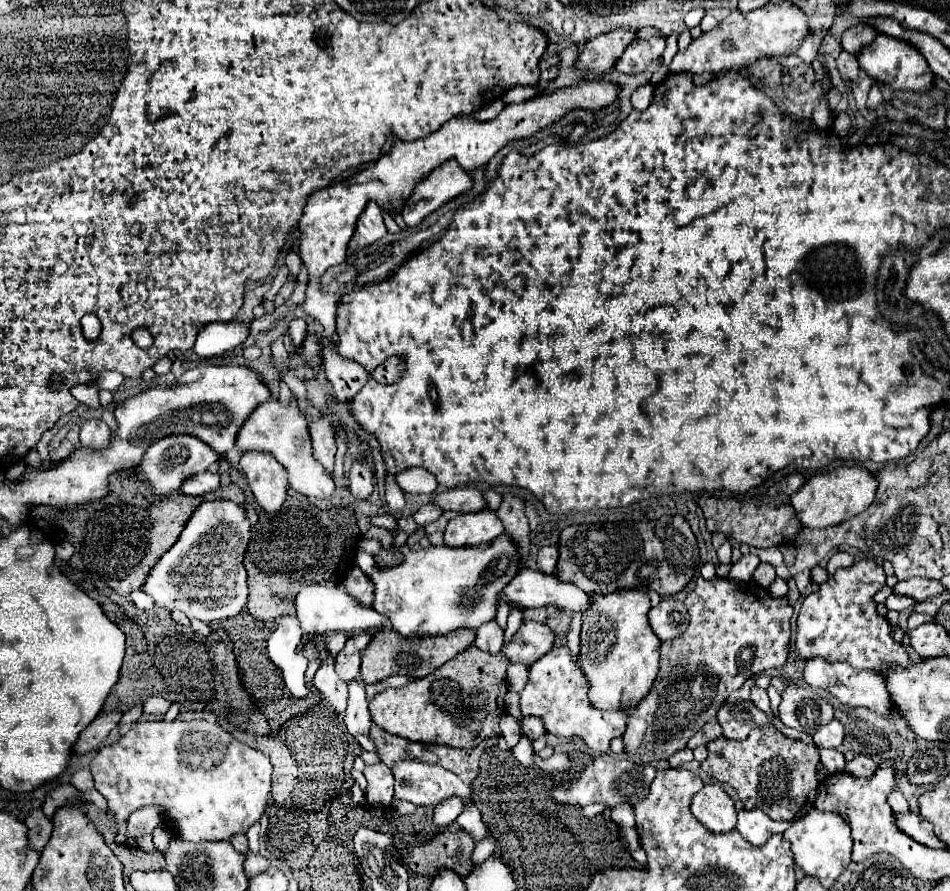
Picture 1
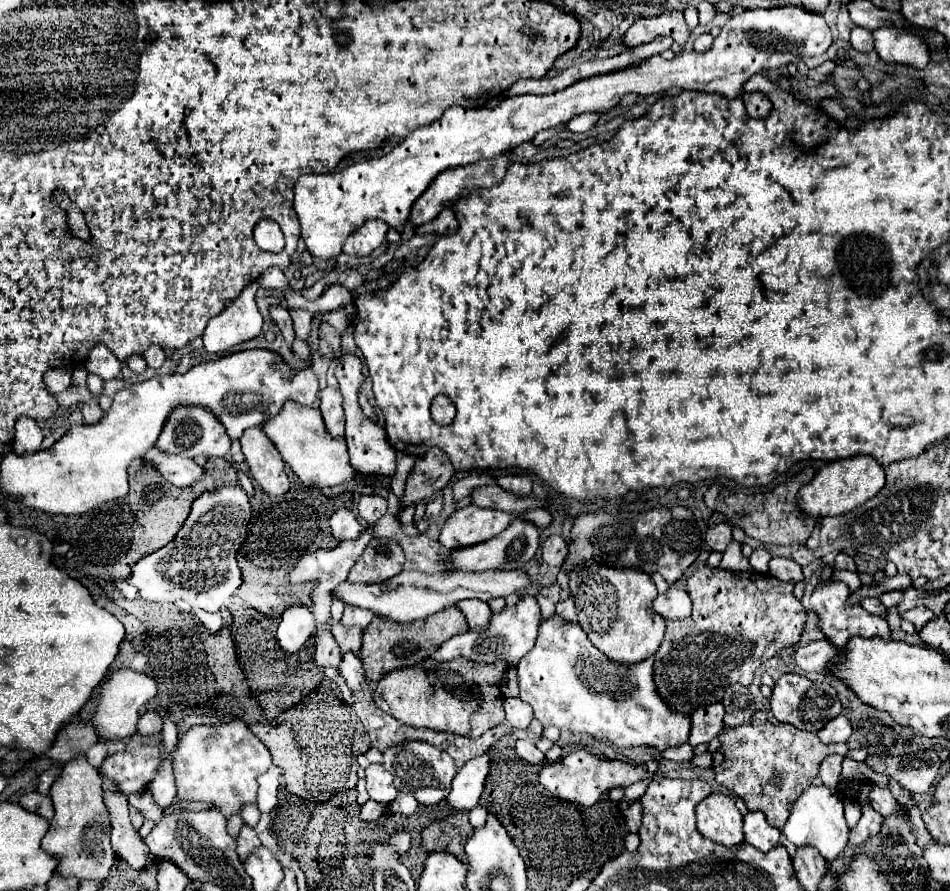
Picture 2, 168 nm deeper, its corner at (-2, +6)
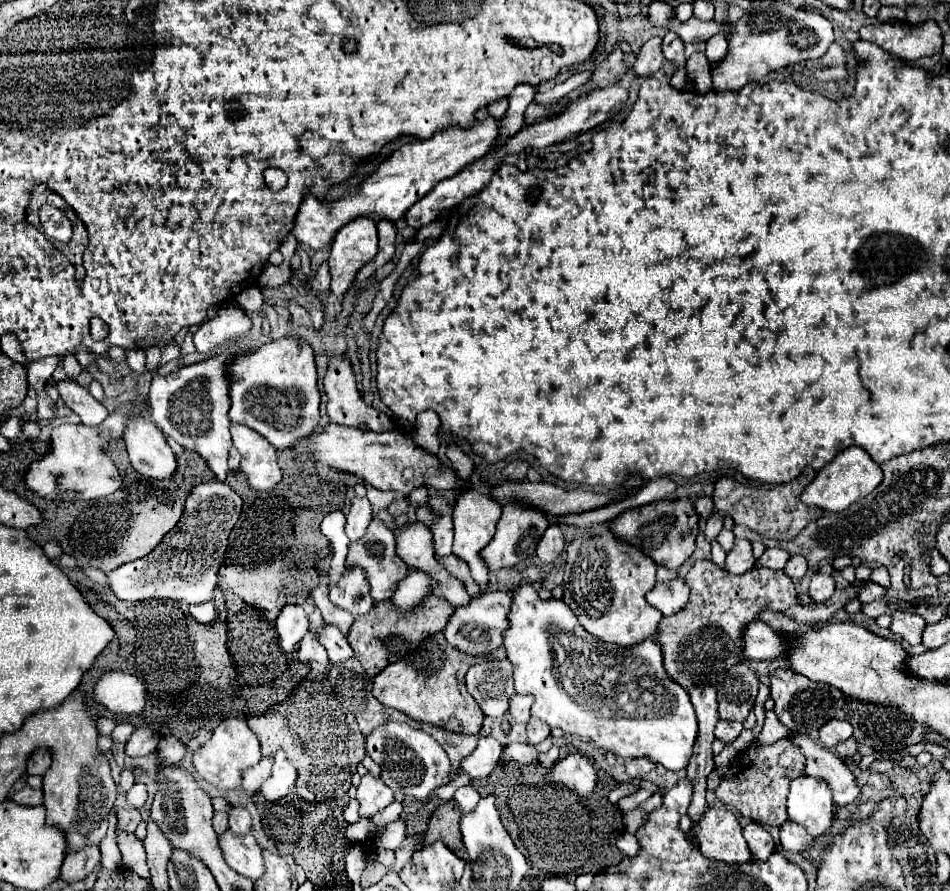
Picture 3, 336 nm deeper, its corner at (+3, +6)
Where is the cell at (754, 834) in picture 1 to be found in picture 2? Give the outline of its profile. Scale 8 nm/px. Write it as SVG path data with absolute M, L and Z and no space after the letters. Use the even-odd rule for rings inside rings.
M749 812L745 816L745 842L753 844L761 852L769 852L779 844L781 832L767 824L763 812Z

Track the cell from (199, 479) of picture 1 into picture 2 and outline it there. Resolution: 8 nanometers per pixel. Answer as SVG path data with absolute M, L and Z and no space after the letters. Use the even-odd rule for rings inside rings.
M157 446L147 450L145 460L149 464L153 464L165 480L169 480L171 484L175 484L179 488L189 486L189 484L193 484L195 480L199 480L203 476L203 468L199 464L195 464L191 458L159 452Z

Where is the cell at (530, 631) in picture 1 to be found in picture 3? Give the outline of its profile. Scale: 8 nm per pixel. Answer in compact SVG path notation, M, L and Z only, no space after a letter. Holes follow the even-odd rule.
M484 592L480 598L472 598L470 608L456 608L454 616L448 620L444 628L446 640L460 652L472 654L472 656L484 656L494 652L504 644L504 632L510 626L508 614L512 606L512 594L510 592Z

